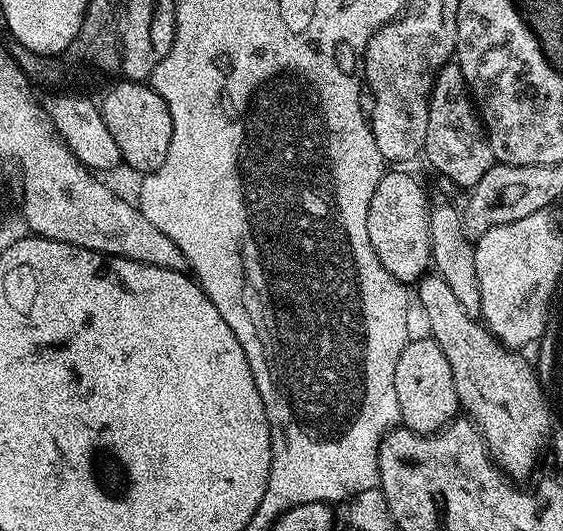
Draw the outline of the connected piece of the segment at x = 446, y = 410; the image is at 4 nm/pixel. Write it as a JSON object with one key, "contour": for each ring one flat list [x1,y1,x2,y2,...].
{"contour":[[431,337,410,338,399,361,395,361,395,393,401,410,399,419,410,431,430,435,452,423,459,415,455,393,455,377,451,377,451,365,443,357,443,349]]}

